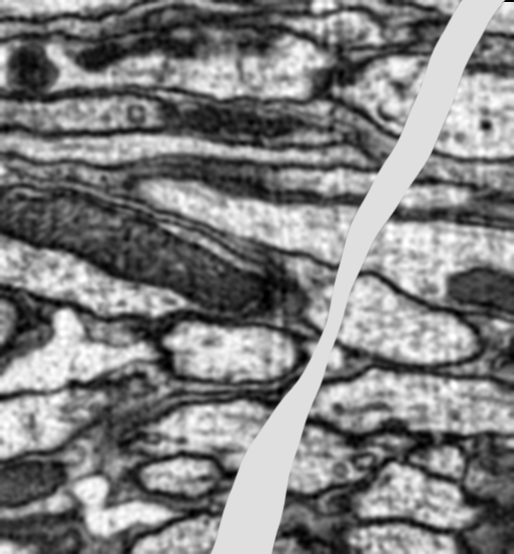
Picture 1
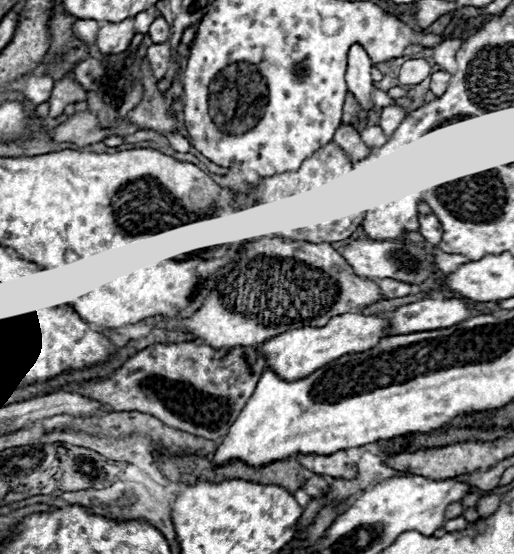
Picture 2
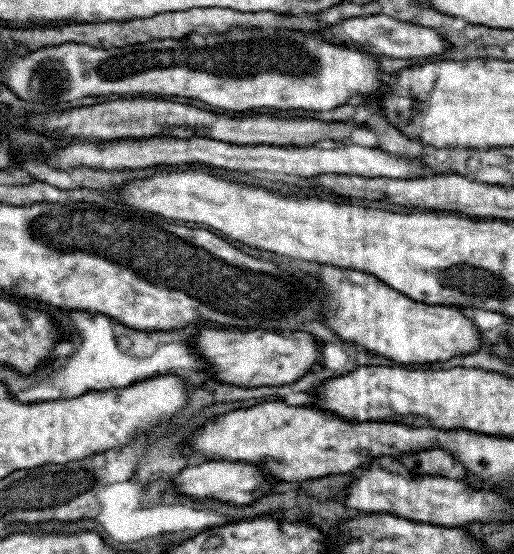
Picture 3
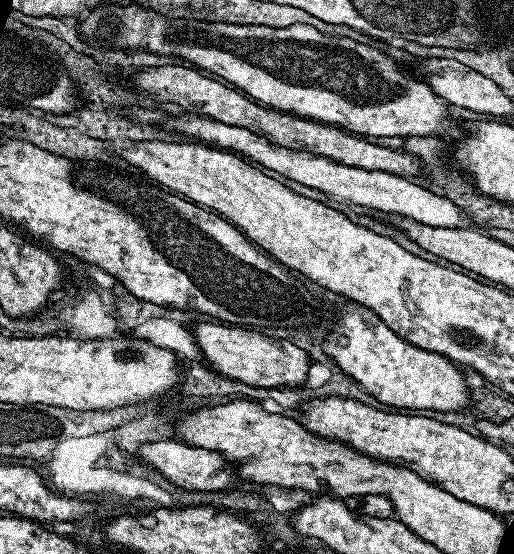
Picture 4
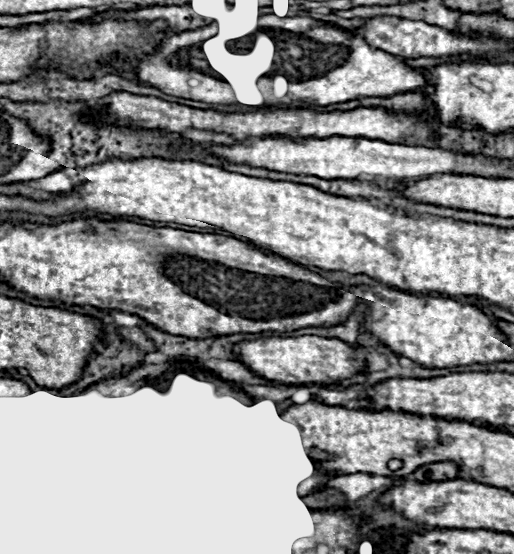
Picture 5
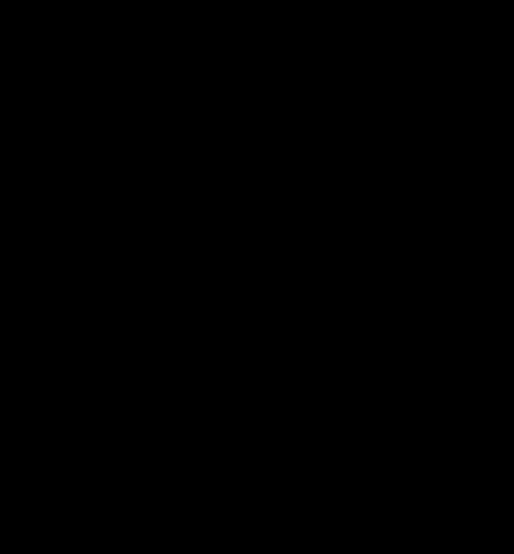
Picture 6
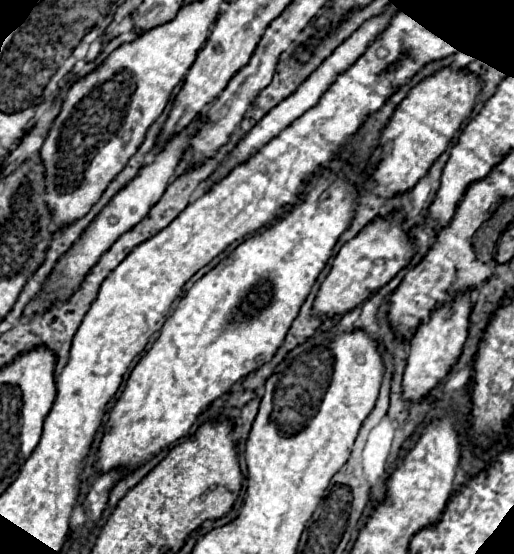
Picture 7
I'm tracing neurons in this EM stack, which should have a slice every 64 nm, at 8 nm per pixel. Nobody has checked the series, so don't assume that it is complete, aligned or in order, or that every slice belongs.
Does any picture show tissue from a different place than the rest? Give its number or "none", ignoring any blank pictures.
2

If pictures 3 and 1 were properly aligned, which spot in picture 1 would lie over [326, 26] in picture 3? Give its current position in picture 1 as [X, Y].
[307, 17]

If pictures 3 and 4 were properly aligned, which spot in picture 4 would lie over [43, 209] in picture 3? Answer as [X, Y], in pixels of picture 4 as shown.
[69, 154]

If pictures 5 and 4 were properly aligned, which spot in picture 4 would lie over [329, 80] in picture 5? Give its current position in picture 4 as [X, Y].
[389, 113]

